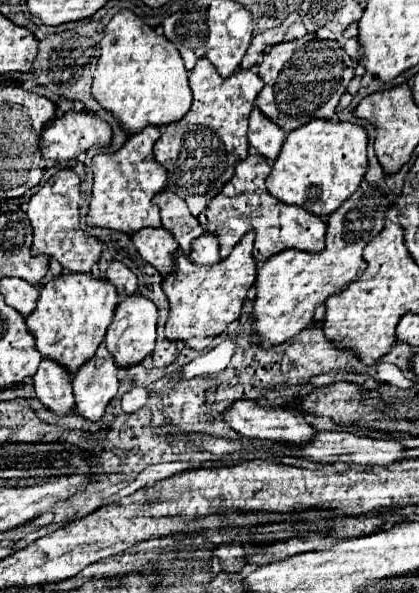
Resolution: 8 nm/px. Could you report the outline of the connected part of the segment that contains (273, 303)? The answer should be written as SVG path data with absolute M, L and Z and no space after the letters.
M363 179L359 189L355 191L355 195L351 195L351 199L347 199L327 219L327 241L325 241L323 251L307 253L307 251L287 249L287 251L275 253L271 259L267 259L261 265L261 269L257 271L257 283L255 283L257 297L255 297L255 305L253 305L253 317L255 317L253 327L255 327L255 333L259 335L257 343L261 343L263 339L267 339L273 345L289 341L291 337L295 337L301 329L305 329L311 323L313 309L319 303L323 303L329 295L343 291L351 281L355 281L363 273L363 269L367 267L367 263L363 259L363 249L383 229L385 219L387 219L387 211L389 211L389 197L377 185L371 185L367 179Z

